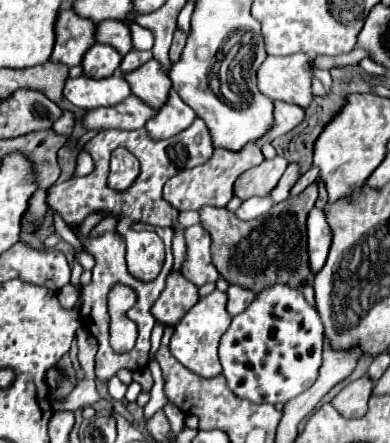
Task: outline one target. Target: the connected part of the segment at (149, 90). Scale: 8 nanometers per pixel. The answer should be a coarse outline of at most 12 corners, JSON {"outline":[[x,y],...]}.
{"outline":[[157,59],[127,73],[133,95],[161,109],[171,89]]}

